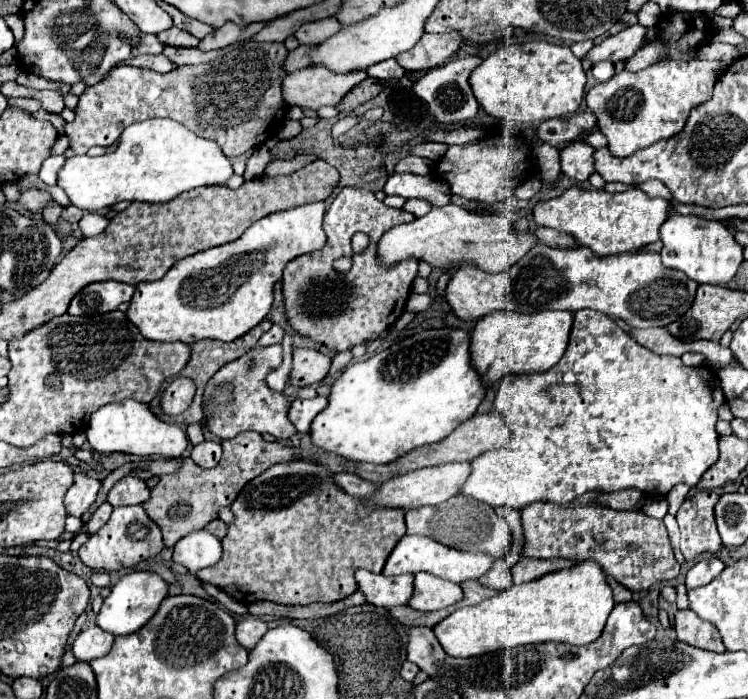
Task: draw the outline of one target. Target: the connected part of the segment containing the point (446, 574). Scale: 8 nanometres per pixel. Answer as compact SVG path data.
M402 536L400 542L394 546L392 554L386 560L386 566L382 570L384 576L396 576L396 574L416 574L416 572L428 572L434 574L438 578L444 578L448 582L464 582L464 580L476 580L482 574L486 574L490 570L490 566L496 560L490 558L484 552L458 552L454 548L448 548L444 544L438 544L432 538L426 536Z

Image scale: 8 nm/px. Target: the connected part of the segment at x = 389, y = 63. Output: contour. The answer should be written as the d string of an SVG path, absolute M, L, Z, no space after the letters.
M394 58L378 62L378 64L370 66L366 72L370 78L376 78L376 80L390 80L390 78L402 78L404 76L402 66Z

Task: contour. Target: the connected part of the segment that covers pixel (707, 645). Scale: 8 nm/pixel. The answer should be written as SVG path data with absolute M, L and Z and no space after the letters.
M678 610L674 622L676 622L674 628L680 642L710 652L726 652L716 628L706 620L702 620L700 616L696 616L694 610Z

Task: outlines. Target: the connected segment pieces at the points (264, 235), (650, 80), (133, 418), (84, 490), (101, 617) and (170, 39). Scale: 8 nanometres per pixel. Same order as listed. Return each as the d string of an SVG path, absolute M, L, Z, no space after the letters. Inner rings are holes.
M314 202L308 206L298 206L292 210L270 214L258 222L254 222L238 240L198 252L194 256L178 260L170 272L156 282L142 282L136 286L136 294L130 300L126 316L140 330L140 334L148 340L158 342L186 342L194 344L198 340L222 340L234 342L246 332L250 332L258 322L266 318L272 308L274 286L282 278L284 266L298 258L300 254L308 254L320 250L326 244L326 234L322 230L322 218L326 212L324 202Z
M664 60L654 66L648 66L640 72L620 72L612 80L596 84L586 92L586 104L598 118L600 132L608 138L608 150L618 156L626 158L636 150L642 150L658 140L672 138L682 132L688 114L692 108L702 104L704 100L712 98L712 88L716 82L716 68L724 66L722 62L708 62L708 60L692 60L692 62L678 62L678 60Z
M126 398L122 402L114 402L108 406L102 406L98 412L92 414L86 436L90 446L96 452L124 452L124 454L136 454L136 456L166 456L166 458L180 458L188 446L186 434L176 426L160 420L150 412L148 404L136 402L132 398Z
M74 472L74 484L68 488L64 496L64 506L70 516L82 516L96 500L96 494L100 490L100 480L84 474Z
M130 572L122 576L114 586L110 596L104 600L100 614L96 616L96 624L114 634L114 636L128 636L140 630L160 608L160 602L168 596L168 582L164 582L154 572Z
M174 26L168 28L168 30L164 30L164 32L160 32L158 38L160 38L160 42L166 44L166 46L184 46L184 48L194 48L194 46L198 44L198 40L196 40L192 34L184 32L184 30L180 30L180 28L174 28Z

